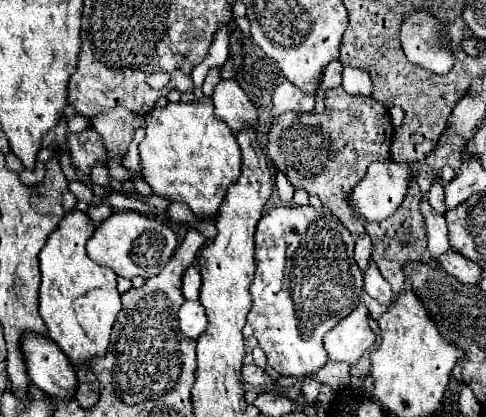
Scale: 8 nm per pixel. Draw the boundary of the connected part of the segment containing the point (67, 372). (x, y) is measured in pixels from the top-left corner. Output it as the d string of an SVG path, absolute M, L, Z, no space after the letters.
M24 332L20 340L28 378L46 394L58 400L70 400L76 386L76 374L66 354L48 338L36 332Z

